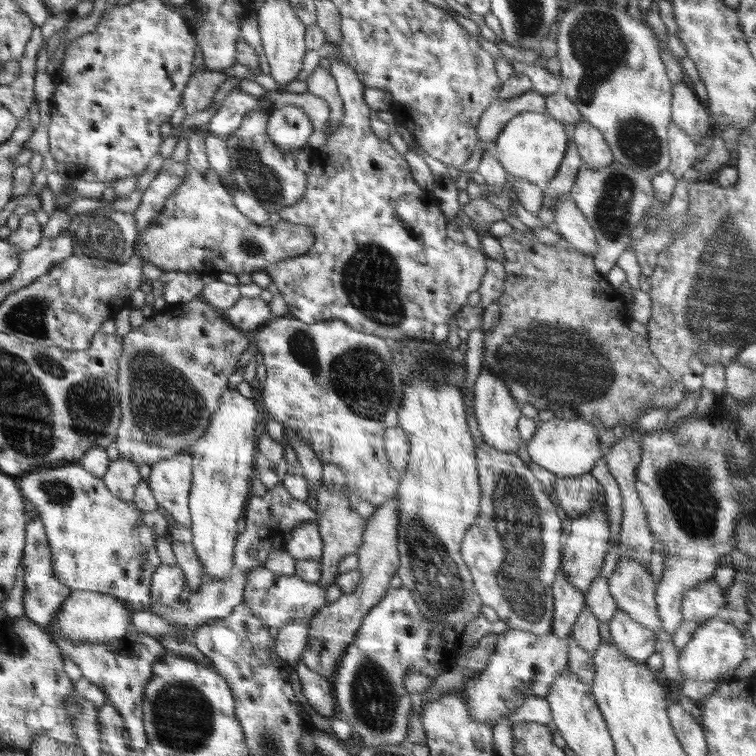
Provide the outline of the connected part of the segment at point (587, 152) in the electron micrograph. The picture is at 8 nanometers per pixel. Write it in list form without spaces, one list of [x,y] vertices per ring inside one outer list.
[[[582,116],[575,126],[573,139],[584,166],[604,168],[615,161],[603,134]]]

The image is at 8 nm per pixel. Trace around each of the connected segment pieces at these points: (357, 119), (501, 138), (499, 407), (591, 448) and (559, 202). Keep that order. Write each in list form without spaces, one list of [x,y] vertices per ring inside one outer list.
[[[334,55],[328,56],[330,59],[330,75],[337,82],[337,91],[343,100],[343,117],[341,125],[335,132],[326,139],[326,142],[320,148],[313,149],[310,172],[307,174],[307,189],[304,198],[301,198],[292,206],[285,206],[278,213],[282,221],[296,225],[309,226],[311,228],[314,244],[306,253],[294,258],[285,258],[282,262],[272,262],[263,268],[265,272],[280,291],[288,306],[289,316],[296,318],[306,324],[311,325],[318,321],[340,320],[346,322],[350,328],[378,336],[388,341],[396,340],[424,340],[442,342],[448,339],[450,320],[462,310],[467,304],[467,299],[472,292],[477,292],[480,287],[485,272],[486,256],[482,250],[478,251],[467,244],[460,244],[446,235],[447,220],[440,210],[438,202],[432,196],[431,192],[418,187],[418,184],[412,178],[412,173],[404,156],[400,155],[388,141],[378,139],[370,128],[370,106],[364,100],[365,86],[356,77],[356,72],[347,61],[340,61]]]
[[[546,111],[519,112],[504,125],[488,151],[508,174],[545,186],[558,172],[568,146],[569,137],[564,127],[564,123],[552,118]]]
[[[483,363],[474,384],[474,416],[484,443],[502,452],[517,452],[518,446],[524,441],[517,431],[517,422],[522,416],[520,406],[512,399],[507,384],[494,376]]]
[[[563,414],[548,422],[539,423],[532,438],[526,442],[526,452],[531,462],[536,462],[558,477],[580,476],[590,473],[594,463],[602,457],[599,447],[600,435],[602,435],[600,430],[581,417],[565,418]]]
[[[559,194],[555,200],[553,229],[582,254],[593,257],[598,250],[594,231],[569,194]]]

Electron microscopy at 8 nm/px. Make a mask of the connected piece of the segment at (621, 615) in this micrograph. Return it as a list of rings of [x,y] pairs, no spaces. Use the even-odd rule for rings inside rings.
[[[621,610],[614,613],[609,622],[609,628],[616,648],[638,664],[644,664],[648,657],[656,651],[656,633],[632,620]]]

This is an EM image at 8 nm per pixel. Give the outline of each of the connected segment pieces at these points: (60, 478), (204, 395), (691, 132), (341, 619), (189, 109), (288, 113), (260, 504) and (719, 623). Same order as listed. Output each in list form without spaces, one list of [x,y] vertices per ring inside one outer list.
[[[79,462],[61,467],[42,469],[28,473],[17,483],[25,500],[29,500],[38,511],[50,544],[52,566],[56,578],[72,591],[95,590],[111,594],[127,602],[128,610],[134,613],[151,606],[150,585],[155,570],[161,565],[156,554],[156,533],[142,521],[141,510],[134,502],[116,498],[101,477],[90,474]]]
[[[200,297],[186,302],[175,303],[168,306],[164,314],[152,316],[149,319],[144,319],[142,326],[134,328],[122,337],[122,354],[118,357],[118,386],[120,391],[120,409],[121,420],[117,430],[117,437],[114,441],[115,446],[119,450],[119,456],[122,459],[133,460],[137,466],[143,464],[154,464],[155,462],[170,458],[172,455],[178,454],[180,451],[189,451],[190,447],[206,432],[209,427],[212,415],[216,413],[216,409],[220,405],[220,395],[227,390],[228,377],[235,372],[237,362],[240,360],[240,355],[248,350],[250,346],[251,334],[242,332],[228,322],[223,316],[222,311],[206,304]]]
[[[672,82],[671,122],[695,143],[709,130],[707,105],[695,94],[689,82]]]
[[[399,496],[375,506],[375,512],[367,518],[364,527],[362,546],[358,550],[360,584],[350,593],[342,596],[318,610],[311,618],[308,642],[301,661],[310,669],[323,676],[332,677],[340,658],[345,655],[348,645],[354,640],[363,618],[376,606],[390,587],[390,580],[397,573],[400,561],[397,550],[399,519]]]
[[[206,65],[202,70],[196,68],[190,75],[190,80],[181,96],[181,105],[184,107],[186,116],[198,114],[210,107],[214,94],[226,80],[228,76],[220,71],[212,71]]]
[[[297,106],[273,108],[267,122],[268,138],[278,149],[299,149],[312,134],[308,115]]]
[[[281,484],[267,489],[264,496],[250,495],[245,506],[246,527],[244,532],[236,536],[234,546],[234,567],[247,571],[257,566],[263,566],[272,549],[279,550],[286,546],[291,538],[292,531],[303,522],[316,520],[317,511],[313,510],[305,502],[296,500]]]
[[[712,617],[698,627],[693,637],[679,650],[678,666],[683,678],[688,680],[717,680],[725,672],[733,671],[744,661],[745,634],[729,622]]]

